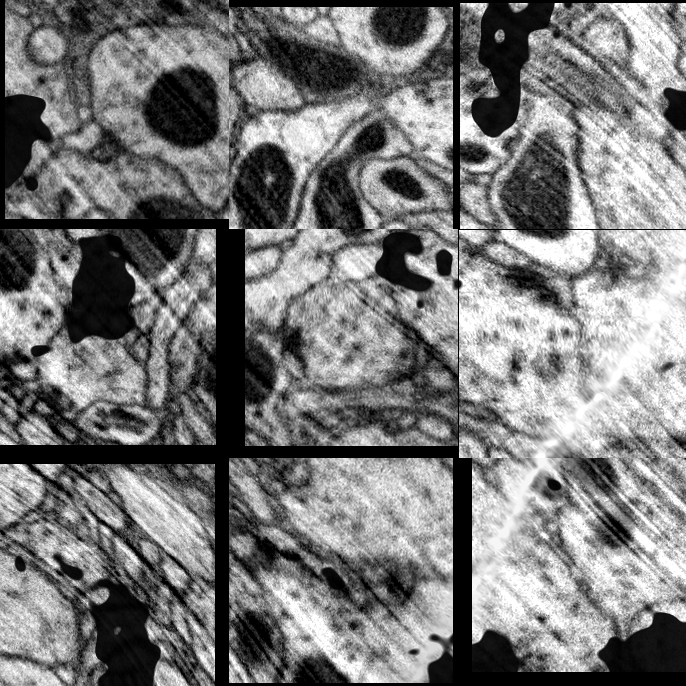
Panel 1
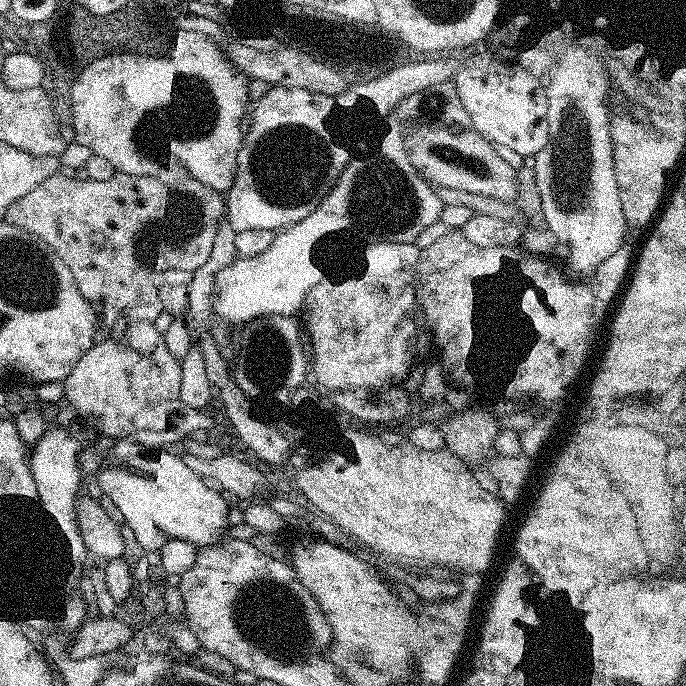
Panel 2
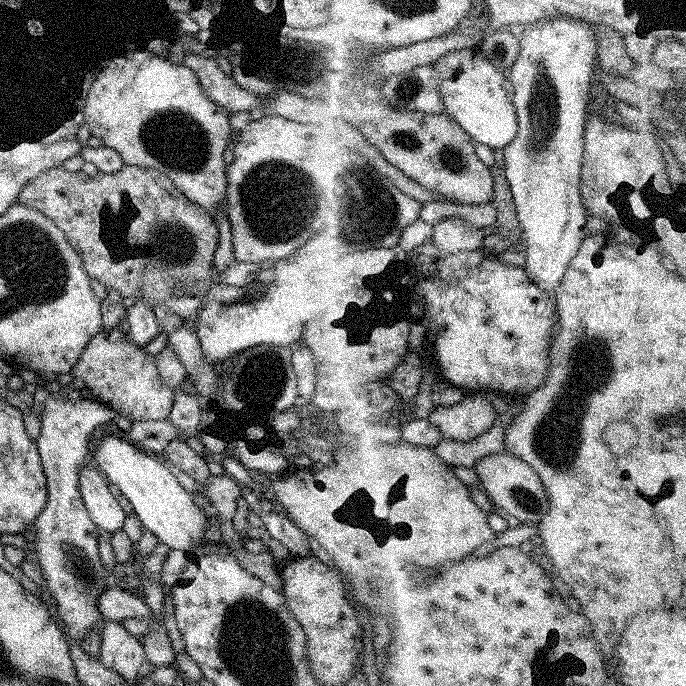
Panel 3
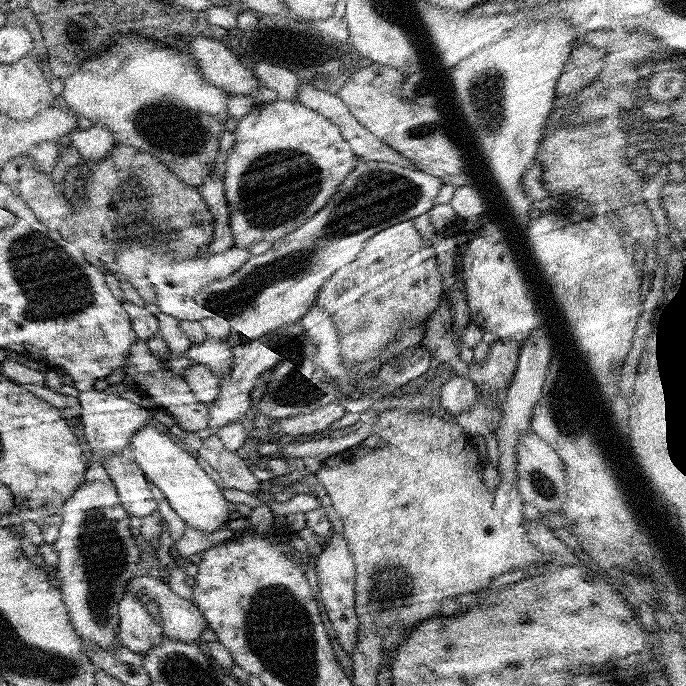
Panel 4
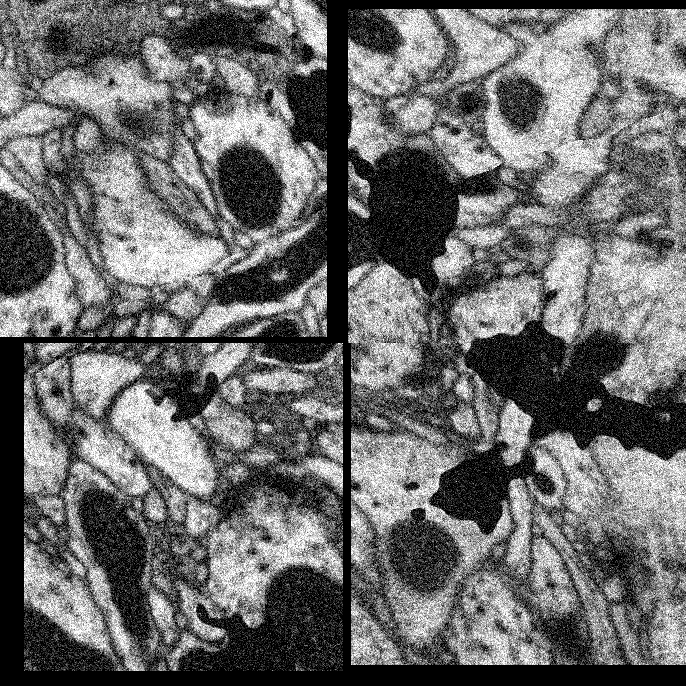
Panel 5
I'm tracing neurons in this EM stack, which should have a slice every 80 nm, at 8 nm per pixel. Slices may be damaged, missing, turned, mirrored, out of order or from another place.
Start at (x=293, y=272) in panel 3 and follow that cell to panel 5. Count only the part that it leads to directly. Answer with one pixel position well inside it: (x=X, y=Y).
(x=279, y=276)

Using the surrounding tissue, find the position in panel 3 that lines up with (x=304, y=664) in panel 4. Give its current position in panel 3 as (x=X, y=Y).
(x=286, y=677)

